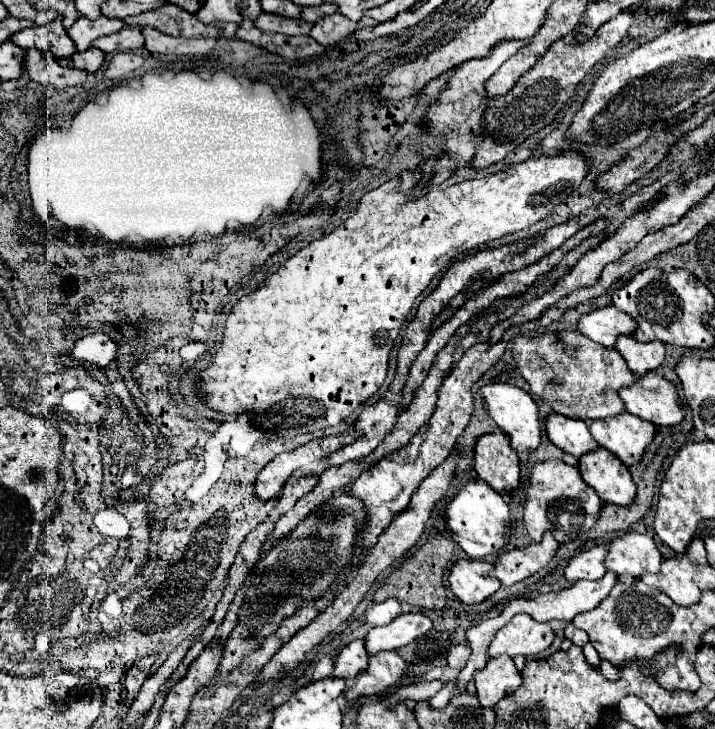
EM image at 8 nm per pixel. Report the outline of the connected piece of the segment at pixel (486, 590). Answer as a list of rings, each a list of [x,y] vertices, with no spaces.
[[[474,559],[456,561],[448,577],[452,593],[466,605],[478,605],[486,601],[500,589],[498,579],[490,575],[492,569],[494,565],[488,561],[474,561]]]

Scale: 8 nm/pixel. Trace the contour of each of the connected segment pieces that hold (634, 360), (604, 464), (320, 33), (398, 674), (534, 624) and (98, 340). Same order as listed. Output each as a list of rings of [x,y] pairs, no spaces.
[[[634,337],[618,339],[616,349],[626,359],[628,367],[640,377],[650,373],[650,371],[656,371],[664,363],[664,357],[666,357],[666,345],[664,343],[658,343],[658,341],[640,343]]]
[[[596,449],[580,459],[580,475],[604,503],[626,507],[636,497],[636,483],[628,467],[606,449]]]
[[[334,13],[334,15],[326,15],[326,19],[318,19],[318,23],[314,23],[310,35],[318,43],[330,47],[330,45],[336,45],[342,39],[350,39],[358,29],[364,29],[364,27],[372,29],[376,25],[378,23],[370,17],[362,17],[358,23],[354,23],[354,21],[346,19],[342,13]]]
[[[382,651],[378,655],[372,655],[370,667],[348,683],[348,697],[358,699],[386,693],[404,677],[406,667],[406,661],[394,651]]]
[[[516,615],[508,625],[504,625],[494,641],[490,643],[488,655],[498,657],[498,655],[538,655],[550,643],[554,641],[554,631],[550,623],[540,623],[536,619],[530,619],[530,615]]]
[[[96,333],[96,335],[86,335],[84,339],[80,339],[74,345],[70,357],[106,367],[116,357],[116,353],[118,353],[118,343],[106,333]]]

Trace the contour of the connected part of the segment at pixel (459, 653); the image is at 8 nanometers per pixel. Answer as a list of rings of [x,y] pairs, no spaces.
[[[460,643],[460,645],[452,647],[450,653],[448,653],[448,665],[454,667],[454,669],[462,669],[462,667],[466,665],[470,653],[472,653],[472,651],[470,651],[470,647],[468,647],[466,643]]]

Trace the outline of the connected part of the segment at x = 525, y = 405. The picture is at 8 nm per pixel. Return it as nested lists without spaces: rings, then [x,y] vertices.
[[[494,383],[494,385],[484,385],[480,389],[486,401],[486,411],[488,415],[498,423],[498,427],[510,437],[510,445],[516,447],[526,447],[526,449],[536,449],[542,443],[542,419],[540,419],[540,409],[538,403],[532,399],[530,393],[516,385],[508,383]]]

